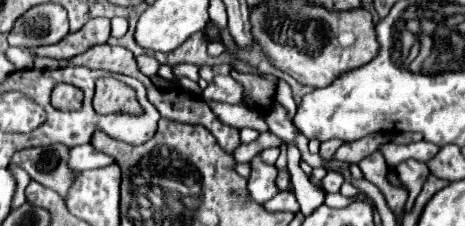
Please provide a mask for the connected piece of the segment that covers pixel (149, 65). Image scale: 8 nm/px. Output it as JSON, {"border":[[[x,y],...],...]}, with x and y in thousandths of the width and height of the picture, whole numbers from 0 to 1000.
{"border":[[[292,248],[292,274],[301,319],[314,336],[331,336],[340,319],[340,265],[327,248]]]}

